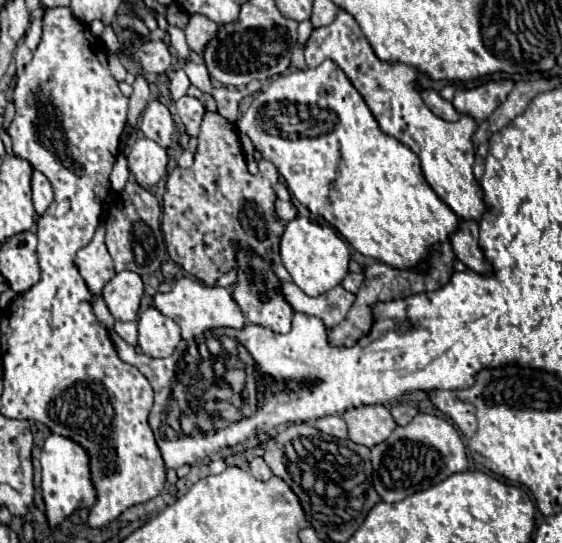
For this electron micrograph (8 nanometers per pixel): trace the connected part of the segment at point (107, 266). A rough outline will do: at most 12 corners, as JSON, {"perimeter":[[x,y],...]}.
{"perimeter":[[105,224],[75,256],[75,266],[93,294],[115,276]]}

